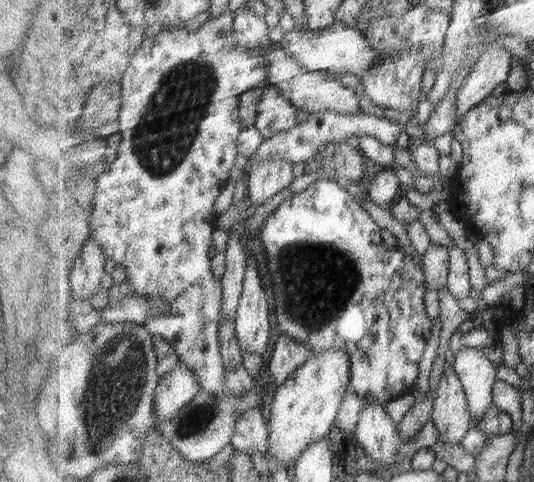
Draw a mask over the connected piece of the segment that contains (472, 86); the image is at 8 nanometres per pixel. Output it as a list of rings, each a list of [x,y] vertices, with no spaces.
[[[500,45],[488,47],[478,62],[469,72],[467,82],[458,91],[456,96],[458,117],[456,122],[464,118],[470,110],[477,108],[494,92],[496,86],[504,84],[512,70],[513,56]]]

